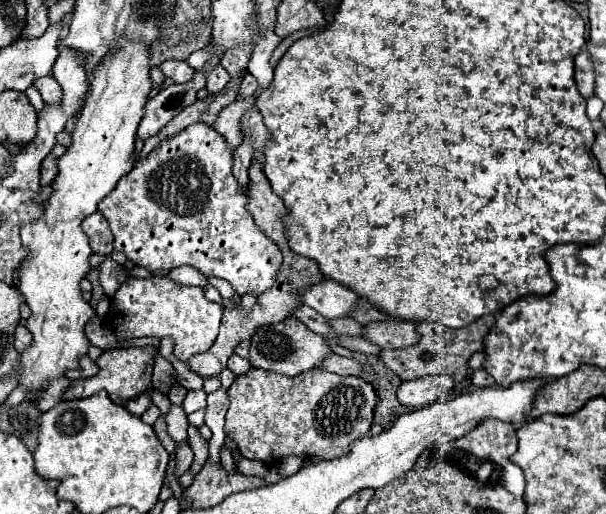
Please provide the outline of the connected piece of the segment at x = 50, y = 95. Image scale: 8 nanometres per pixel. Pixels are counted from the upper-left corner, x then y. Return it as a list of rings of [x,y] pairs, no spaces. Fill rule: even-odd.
[[[52,76],[38,78],[38,80],[34,82],[34,88],[42,94],[42,98],[44,98],[46,104],[60,102],[60,98],[62,98],[62,88],[56,84],[56,80],[54,80]]]

